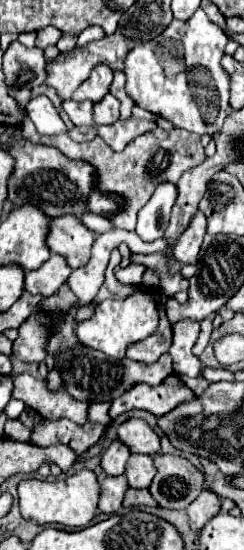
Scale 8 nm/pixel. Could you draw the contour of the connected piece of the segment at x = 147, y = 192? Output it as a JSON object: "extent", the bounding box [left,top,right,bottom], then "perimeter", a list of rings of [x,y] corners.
{"extent":[22,117,206,231],"perimeter":[[[28,117],[22,123],[22,135],[32,143],[56,147],[60,153],[68,155],[68,159],[84,159],[86,163],[92,163],[92,167],[96,167],[96,189],[124,199],[122,209],[114,217],[110,217],[110,221],[114,227],[128,229],[128,231],[134,231],[136,213],[148,203],[148,199],[152,197],[152,191],[156,191],[160,183],[166,183],[166,181],[178,183],[184,171],[200,165],[206,159],[204,147],[200,143],[200,135],[192,135],[180,129],[172,129],[172,131],[156,129],[152,133],[144,133],[134,141],[130,141],[122,153],[112,151],[100,137],[96,137],[90,143],[76,143],[68,135],[52,135],[52,137],[40,135]]]}

